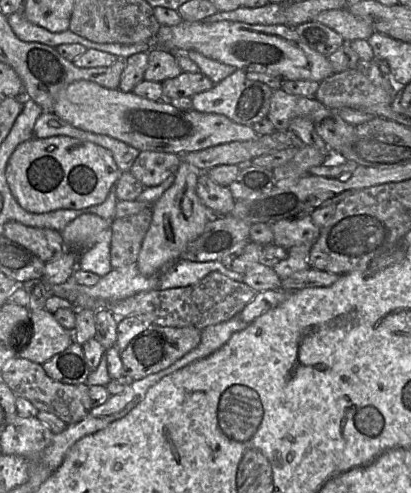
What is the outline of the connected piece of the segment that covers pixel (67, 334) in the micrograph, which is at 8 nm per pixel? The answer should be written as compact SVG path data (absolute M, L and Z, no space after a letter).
M46 309L31 310L27 324L32 325L32 332L27 344L18 350L18 358L42 365L74 343L73 332L62 327Z

